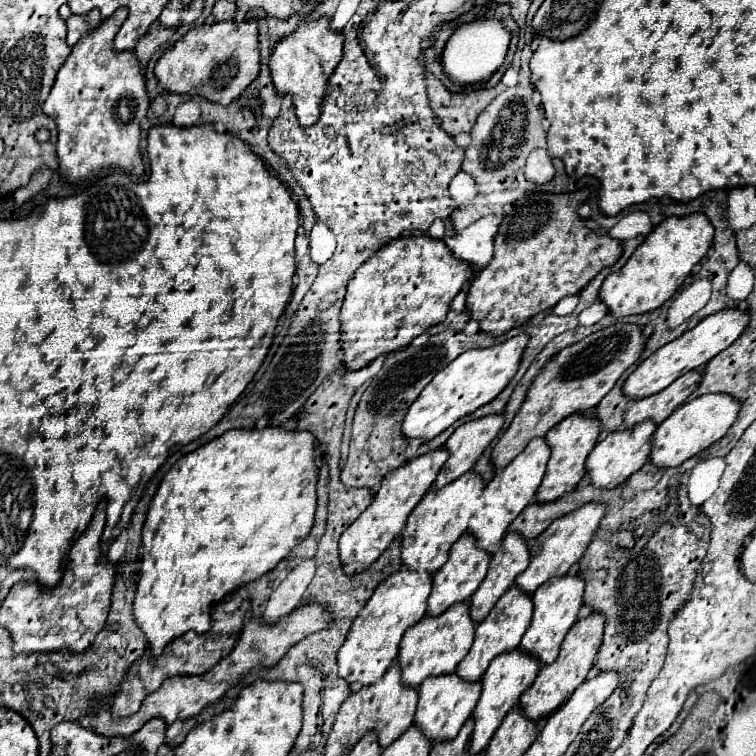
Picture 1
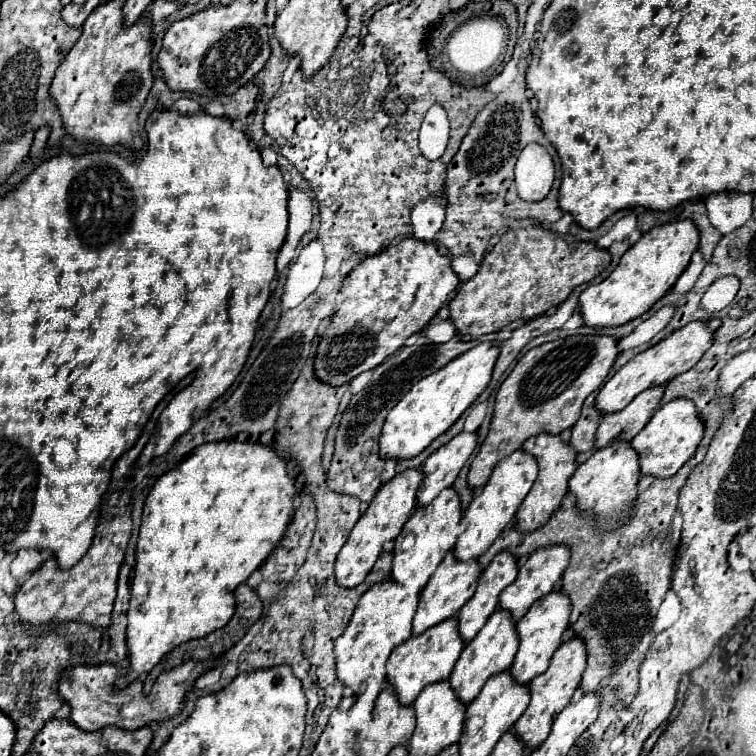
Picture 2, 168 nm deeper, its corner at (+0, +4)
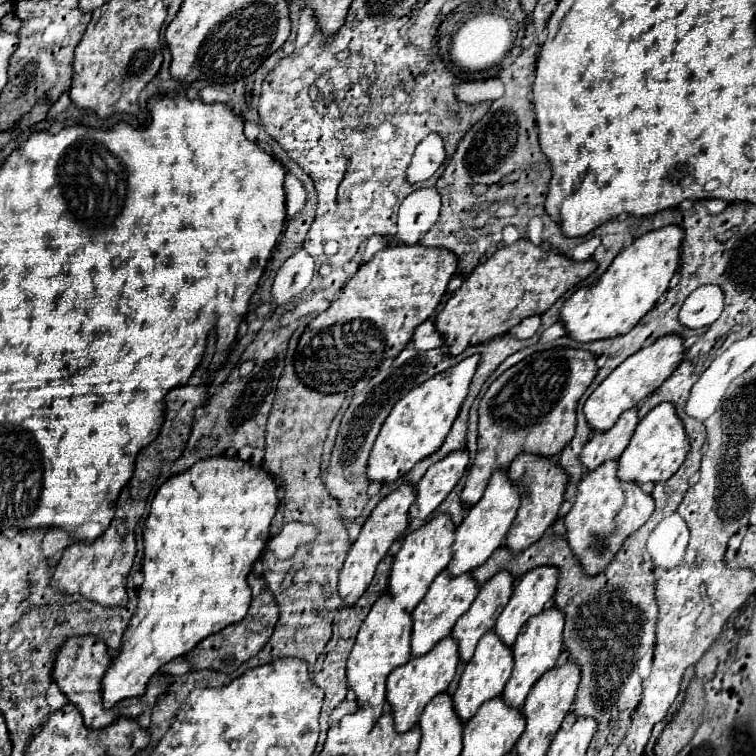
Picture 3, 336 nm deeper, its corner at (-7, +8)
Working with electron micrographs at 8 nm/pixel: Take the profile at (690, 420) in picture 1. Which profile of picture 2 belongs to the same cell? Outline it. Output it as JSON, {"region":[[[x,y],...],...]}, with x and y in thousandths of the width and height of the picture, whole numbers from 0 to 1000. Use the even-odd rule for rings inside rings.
{"region":[[[893,528],[880,536],[874,536],[864,552],[861,560],[856,560],[845,575],[835,581],[835,591],[845,602],[845,618],[848,628],[861,628],[861,631],[888,631],[893,628],[901,615],[919,599],[919,591],[930,581],[930,557],[919,546],[919,536],[909,528]]]}

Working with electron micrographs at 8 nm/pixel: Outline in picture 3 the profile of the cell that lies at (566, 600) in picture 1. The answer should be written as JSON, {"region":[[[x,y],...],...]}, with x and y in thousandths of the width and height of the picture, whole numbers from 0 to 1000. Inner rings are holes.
{"region":[[[728,803],[728,806],[720,806],[717,811],[701,816],[701,821],[696,821],[696,827],[688,832],[688,837],[683,843],[683,851],[677,856],[677,861],[680,861],[680,888],[677,888],[677,896],[672,898],[672,903],[664,914],[664,922],[672,927],[672,933],[690,935],[698,914],[704,911],[704,906],[725,885],[730,885],[735,880],[738,866],[746,858],[746,848],[743,848],[746,821],[749,821],[746,811],[741,811],[741,806],[735,806],[735,803]]]}

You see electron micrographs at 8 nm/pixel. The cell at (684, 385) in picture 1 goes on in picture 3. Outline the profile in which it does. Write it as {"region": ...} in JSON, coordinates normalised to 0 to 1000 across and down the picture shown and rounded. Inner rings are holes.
{"region":[[[839,538],[825,544],[804,570],[786,570],[780,583],[770,594],[770,615],[783,623],[802,607],[817,607],[831,591],[844,557],[844,538]]]}

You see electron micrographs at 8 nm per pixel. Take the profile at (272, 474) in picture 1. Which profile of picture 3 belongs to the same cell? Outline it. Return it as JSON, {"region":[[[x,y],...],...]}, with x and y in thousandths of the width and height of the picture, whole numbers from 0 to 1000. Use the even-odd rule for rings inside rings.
{"region":[[[288,602],[288,604],[272,604],[272,607],[265,607],[262,612],[254,615],[254,620],[249,623],[241,623],[241,626],[233,626],[228,628],[212,647],[209,652],[204,655],[201,660],[201,671],[198,671],[198,681],[190,692],[190,742],[188,742],[188,758],[190,758],[190,771],[183,782],[183,803],[180,803],[180,811],[161,843],[161,861],[159,866],[148,874],[146,885],[140,888],[138,898],[135,898],[135,922],[138,922],[138,933],[151,933],[156,930],[159,925],[167,925],[167,922],[180,922],[180,919],[188,919],[190,911],[193,911],[193,903],[196,898],[222,874],[228,874],[230,869],[235,866],[243,866],[249,864],[249,858],[257,858],[257,851],[267,848],[270,843],[286,837],[286,835],[294,835],[299,827],[307,827],[307,824],[315,824],[325,811],[328,811],[328,803],[331,803],[331,776],[325,771],[325,763],[328,758],[333,755],[333,747],[336,742],[341,742],[352,726],[352,718],[357,713],[357,700],[360,700],[360,687],[365,681],[370,671],[370,644],[368,644],[368,636],[362,628],[357,628],[349,618],[344,615],[333,615],[331,610],[320,610],[317,604],[299,604],[299,602]]]}

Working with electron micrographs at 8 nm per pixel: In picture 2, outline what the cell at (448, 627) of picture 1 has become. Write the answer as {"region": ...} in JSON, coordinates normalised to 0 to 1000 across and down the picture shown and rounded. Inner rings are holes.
{"region":[[[597,816],[597,821],[586,821],[586,827],[575,827],[575,832],[565,832],[557,843],[544,843],[538,851],[528,853],[515,874],[512,874],[512,903],[522,911],[522,919],[533,935],[544,933],[560,909],[594,898],[594,890],[599,880],[607,872],[607,864],[612,861],[612,845],[604,835],[604,819]]]}

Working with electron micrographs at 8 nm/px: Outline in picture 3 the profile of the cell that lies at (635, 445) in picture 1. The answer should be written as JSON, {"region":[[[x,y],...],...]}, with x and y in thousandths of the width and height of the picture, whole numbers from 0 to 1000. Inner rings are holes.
{"region":[[[810,607],[799,610],[786,623],[770,628],[762,644],[759,668],[746,684],[751,718],[759,734],[765,734],[765,739],[772,745],[772,753],[783,761],[794,758],[807,745],[812,731],[820,726],[823,716],[839,702],[844,702],[865,676],[865,660],[852,652],[839,636],[817,634],[815,626],[817,607]]]}

